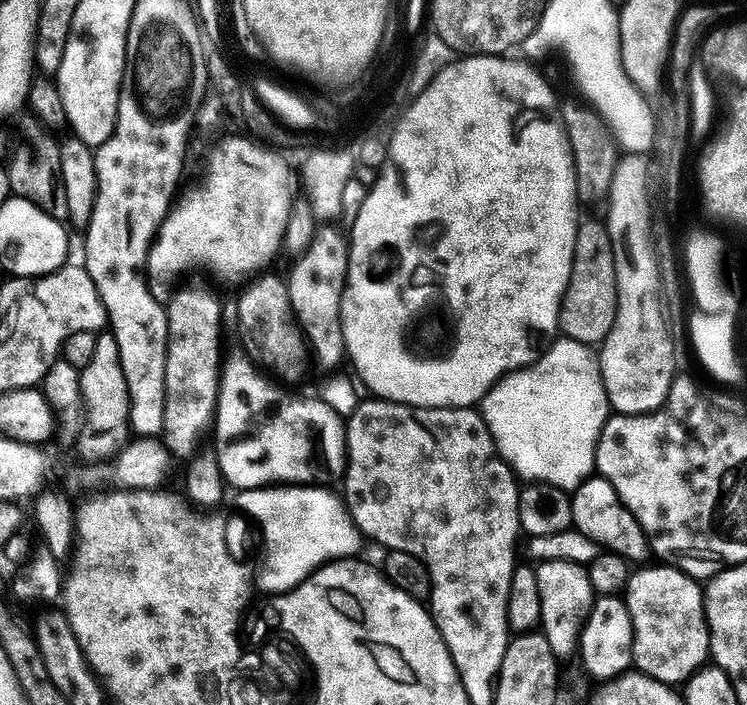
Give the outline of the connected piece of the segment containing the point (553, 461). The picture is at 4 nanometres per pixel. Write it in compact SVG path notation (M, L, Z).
M556 338L549 344L531 364L501 376L492 385L483 398L482 415L497 452L521 481L575 490L593 475L596 467L596 443L610 415L608 395L600 377L597 353L589 345L567 338Z

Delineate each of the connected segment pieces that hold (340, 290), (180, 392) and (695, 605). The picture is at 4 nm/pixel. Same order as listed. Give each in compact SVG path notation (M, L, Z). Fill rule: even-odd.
M324 226L312 237L310 246L296 261L292 273L286 276L288 297L292 311L304 329L306 338L320 355L322 363L332 366L345 355L344 331L340 321L340 303L344 297L344 283L348 277L348 240L332 226Z
M188 288L171 295L167 301L166 397L163 406L162 439L177 459L189 459L195 453L200 430L213 419L219 369L220 304L208 292Z
M640 566L640 568L631 573L628 577L628 587L626 592L626 603L630 610L630 618L632 619L632 629L634 630L634 638L632 639L632 664L644 675L654 678L658 682L669 686L680 686L687 681L689 676L694 675L699 668L705 667L706 661L709 659L708 651L708 623L704 617L704 588L701 587L693 577L687 576L681 572L679 568L671 566L659 566L660 568L644 568L648 566Z

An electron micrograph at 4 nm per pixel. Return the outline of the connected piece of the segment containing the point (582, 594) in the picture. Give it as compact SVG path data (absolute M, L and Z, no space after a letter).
M546 560L537 563L535 570L538 594L542 598L540 628L546 642L550 642L550 650L556 655L557 661L564 662L567 656L577 655L580 631L592 608L594 593L590 586L588 569L585 565L565 560Z

